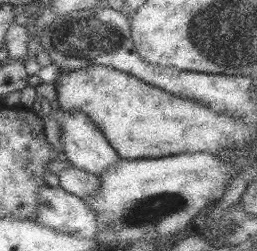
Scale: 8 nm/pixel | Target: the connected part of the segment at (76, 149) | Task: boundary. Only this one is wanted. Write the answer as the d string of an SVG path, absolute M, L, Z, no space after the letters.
M80 110L61 112L61 144L67 161L99 176L121 159L97 125Z

